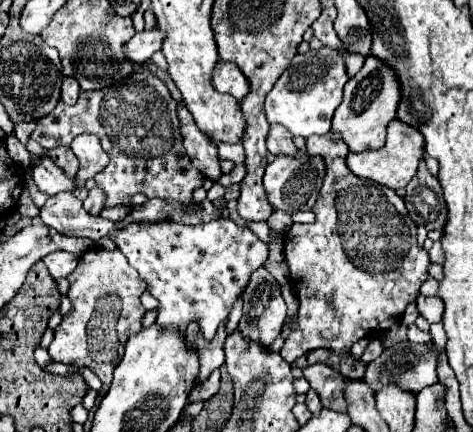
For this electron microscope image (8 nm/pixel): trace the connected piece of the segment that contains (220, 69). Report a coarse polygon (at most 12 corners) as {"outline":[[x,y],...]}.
{"outline":[[218,61],[212,87],[238,101],[248,93],[248,81],[238,65]]}

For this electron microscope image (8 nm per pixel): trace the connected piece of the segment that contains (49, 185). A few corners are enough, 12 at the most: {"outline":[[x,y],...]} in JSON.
{"outline":[[48,157],[26,169],[46,195],[72,191],[74,181]]}

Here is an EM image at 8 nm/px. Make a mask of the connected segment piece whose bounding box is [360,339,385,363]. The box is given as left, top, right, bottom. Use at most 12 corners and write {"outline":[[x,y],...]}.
{"outline":[[371,339],[360,359],[369,363],[385,347],[381,340]]}

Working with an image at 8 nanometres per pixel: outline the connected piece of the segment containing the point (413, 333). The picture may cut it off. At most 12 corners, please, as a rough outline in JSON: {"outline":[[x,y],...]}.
{"outline":[[416,325],[408,329],[408,341],[430,345],[432,337]]}

